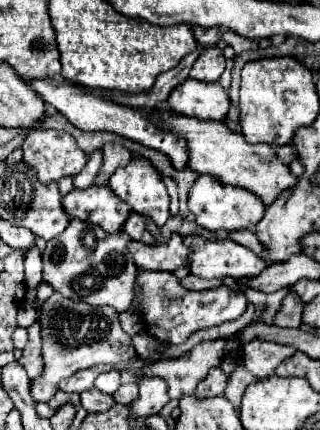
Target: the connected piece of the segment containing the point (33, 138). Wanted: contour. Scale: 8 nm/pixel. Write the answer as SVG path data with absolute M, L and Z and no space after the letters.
M31 128L23 142L23 162L35 170L39 182L45 186L59 182L63 176L77 176L87 158L75 138L61 130Z

